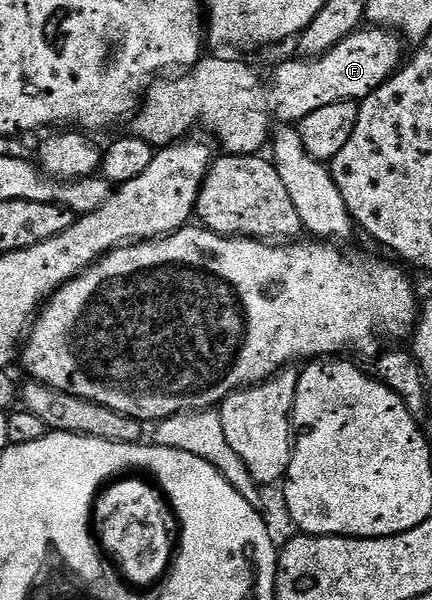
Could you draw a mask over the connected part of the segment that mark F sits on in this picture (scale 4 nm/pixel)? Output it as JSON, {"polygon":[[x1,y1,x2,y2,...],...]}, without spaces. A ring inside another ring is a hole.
{"polygon":[[359,28,349,34,340,44,336,44,328,53,319,58,295,57,295,62,286,62,274,74,274,86,282,97,282,114,287,123,297,124,304,116,324,108,327,104,353,102,367,98,376,88,380,88,403,65,402,46,404,42,395,31,385,28]]}

